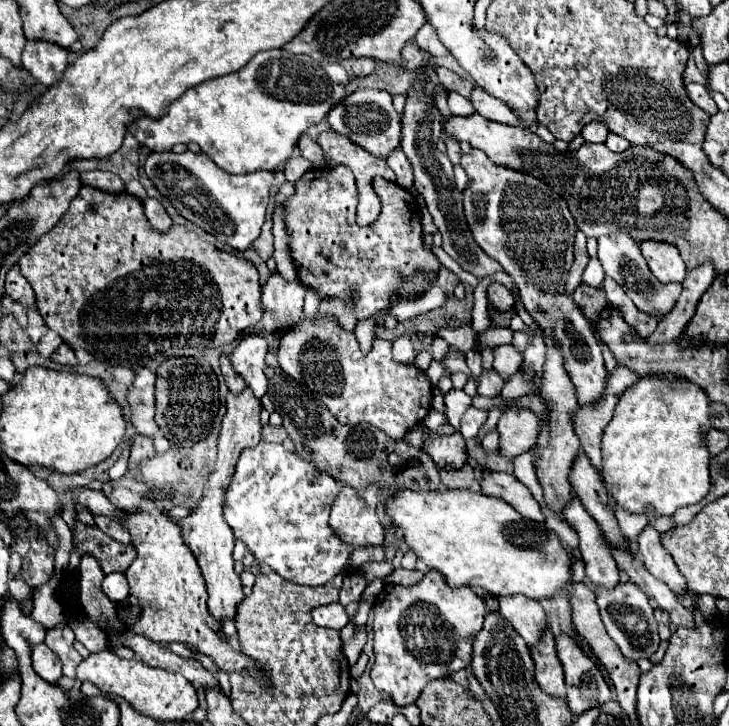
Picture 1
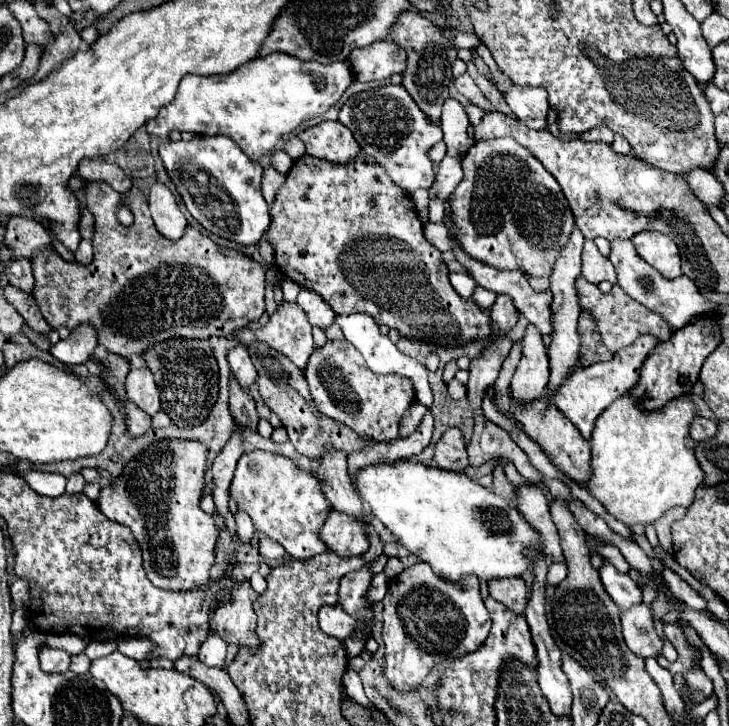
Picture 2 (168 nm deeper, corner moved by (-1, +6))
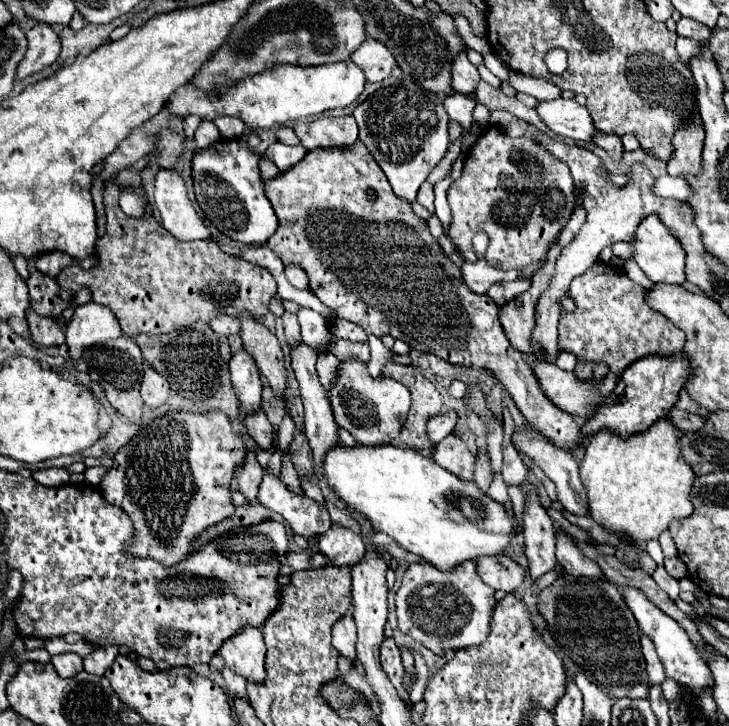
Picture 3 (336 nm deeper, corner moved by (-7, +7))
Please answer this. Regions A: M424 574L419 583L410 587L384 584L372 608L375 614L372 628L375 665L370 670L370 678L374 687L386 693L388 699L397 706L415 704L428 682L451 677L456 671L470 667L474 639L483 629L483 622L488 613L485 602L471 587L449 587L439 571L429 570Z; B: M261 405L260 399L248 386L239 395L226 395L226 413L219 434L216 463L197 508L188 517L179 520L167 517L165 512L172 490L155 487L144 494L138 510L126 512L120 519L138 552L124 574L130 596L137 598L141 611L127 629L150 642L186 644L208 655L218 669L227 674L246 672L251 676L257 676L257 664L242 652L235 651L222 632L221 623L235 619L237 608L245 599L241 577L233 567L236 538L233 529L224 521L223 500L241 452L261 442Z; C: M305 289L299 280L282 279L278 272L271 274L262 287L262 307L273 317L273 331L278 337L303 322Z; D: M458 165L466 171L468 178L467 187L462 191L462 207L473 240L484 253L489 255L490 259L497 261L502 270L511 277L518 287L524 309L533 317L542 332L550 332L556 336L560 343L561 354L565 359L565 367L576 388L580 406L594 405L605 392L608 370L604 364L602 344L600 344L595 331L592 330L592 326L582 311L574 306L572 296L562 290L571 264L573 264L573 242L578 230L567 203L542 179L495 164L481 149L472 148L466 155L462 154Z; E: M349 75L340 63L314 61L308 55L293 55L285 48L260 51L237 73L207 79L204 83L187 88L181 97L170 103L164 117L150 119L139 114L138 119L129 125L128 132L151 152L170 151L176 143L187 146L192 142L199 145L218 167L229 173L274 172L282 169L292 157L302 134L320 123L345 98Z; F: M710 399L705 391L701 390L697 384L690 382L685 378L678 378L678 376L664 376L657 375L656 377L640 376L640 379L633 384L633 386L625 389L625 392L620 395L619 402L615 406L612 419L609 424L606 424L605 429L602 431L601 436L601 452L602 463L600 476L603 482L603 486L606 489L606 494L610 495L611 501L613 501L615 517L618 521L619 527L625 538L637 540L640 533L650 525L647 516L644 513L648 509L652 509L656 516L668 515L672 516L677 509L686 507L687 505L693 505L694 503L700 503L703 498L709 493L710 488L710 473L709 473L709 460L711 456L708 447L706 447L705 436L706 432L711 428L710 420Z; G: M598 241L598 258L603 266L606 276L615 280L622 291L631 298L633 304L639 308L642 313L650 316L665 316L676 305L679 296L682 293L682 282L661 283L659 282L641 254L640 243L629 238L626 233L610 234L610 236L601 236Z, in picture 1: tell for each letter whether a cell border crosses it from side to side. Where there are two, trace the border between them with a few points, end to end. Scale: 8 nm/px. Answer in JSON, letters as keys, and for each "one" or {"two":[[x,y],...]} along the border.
{"A":"one","B":{"two":[[176,520],[183,540],[196,558],[205,581],[208,611],[220,623]]},"C":"one","D":"one","E":"one","F":{"two":[[613,504],[616,503],[629,512],[643,514]]},"G":"one"}

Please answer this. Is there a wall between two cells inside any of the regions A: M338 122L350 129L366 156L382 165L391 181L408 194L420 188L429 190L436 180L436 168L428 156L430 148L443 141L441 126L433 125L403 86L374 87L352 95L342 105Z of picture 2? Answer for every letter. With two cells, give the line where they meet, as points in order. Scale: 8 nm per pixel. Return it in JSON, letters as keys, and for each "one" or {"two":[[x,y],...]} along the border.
{"A":"one"}

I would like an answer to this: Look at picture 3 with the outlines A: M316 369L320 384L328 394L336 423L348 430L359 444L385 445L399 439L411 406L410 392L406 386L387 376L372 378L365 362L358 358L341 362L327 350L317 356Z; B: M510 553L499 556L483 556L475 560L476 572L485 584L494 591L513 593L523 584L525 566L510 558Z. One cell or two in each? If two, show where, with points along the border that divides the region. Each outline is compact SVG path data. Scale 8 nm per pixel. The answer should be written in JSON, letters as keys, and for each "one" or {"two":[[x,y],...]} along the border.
{"A":{"two":[[341,362],[335,378],[328,393]]},"B":"one"}

